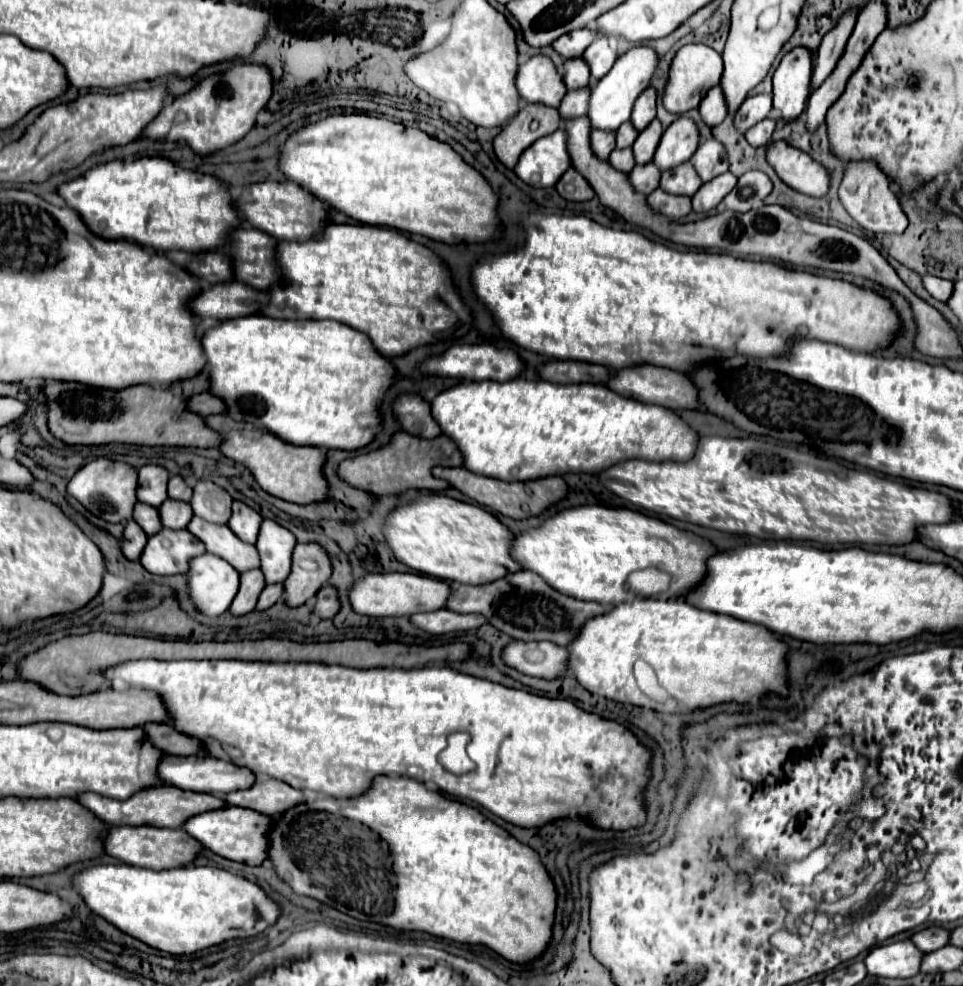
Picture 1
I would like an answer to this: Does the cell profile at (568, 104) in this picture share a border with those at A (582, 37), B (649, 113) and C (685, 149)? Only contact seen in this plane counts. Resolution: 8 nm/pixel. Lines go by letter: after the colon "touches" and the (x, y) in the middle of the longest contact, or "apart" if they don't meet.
A: apart
B: apart
C: apart

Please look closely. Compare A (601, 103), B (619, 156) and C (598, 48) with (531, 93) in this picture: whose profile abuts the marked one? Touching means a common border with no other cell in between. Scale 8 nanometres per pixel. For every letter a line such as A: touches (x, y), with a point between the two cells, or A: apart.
A: apart
B: apart
C: apart

